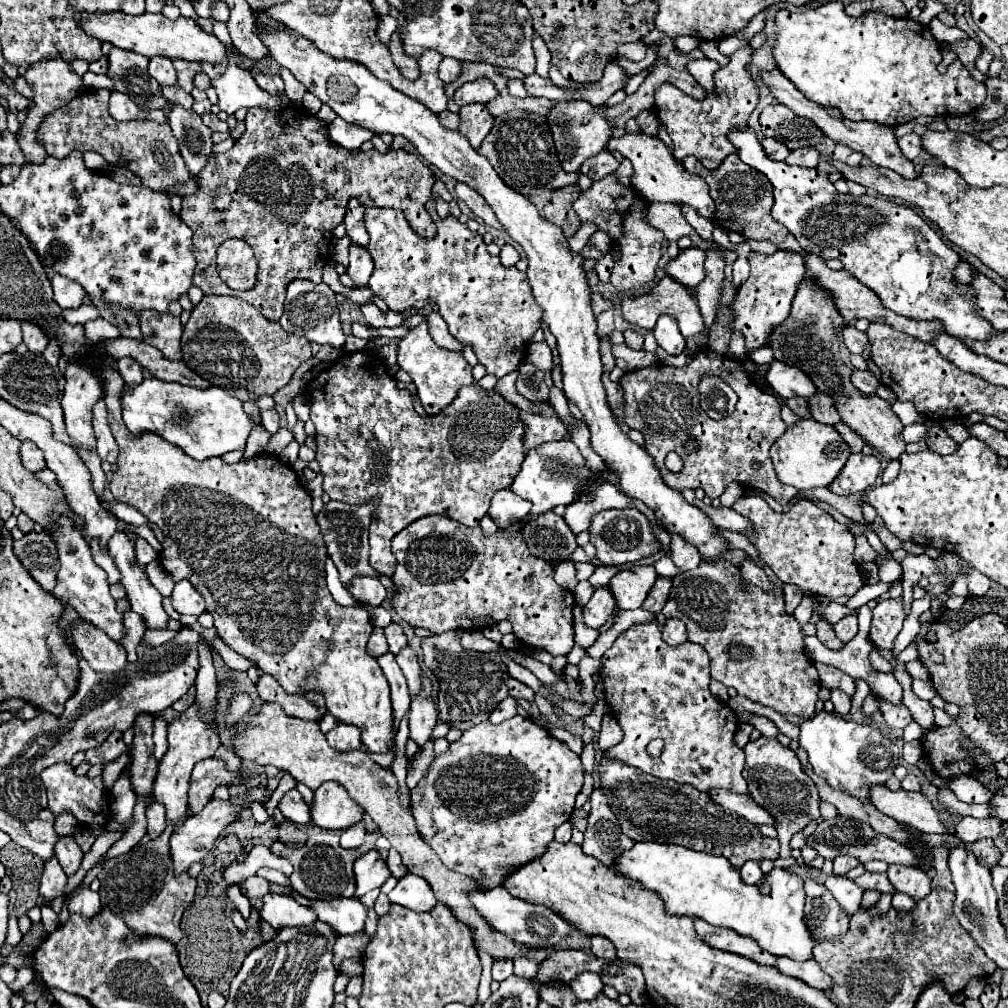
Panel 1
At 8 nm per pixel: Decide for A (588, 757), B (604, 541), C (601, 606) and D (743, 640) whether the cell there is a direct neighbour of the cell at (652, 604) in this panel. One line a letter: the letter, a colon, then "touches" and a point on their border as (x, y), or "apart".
A: apart
B: apart
C: apart
D: touches (668, 596)

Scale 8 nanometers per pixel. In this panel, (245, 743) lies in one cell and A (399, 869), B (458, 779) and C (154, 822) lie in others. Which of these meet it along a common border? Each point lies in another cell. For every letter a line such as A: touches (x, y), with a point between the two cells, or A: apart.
A: touches (401, 859)
B: touches (436, 852)
C: apart

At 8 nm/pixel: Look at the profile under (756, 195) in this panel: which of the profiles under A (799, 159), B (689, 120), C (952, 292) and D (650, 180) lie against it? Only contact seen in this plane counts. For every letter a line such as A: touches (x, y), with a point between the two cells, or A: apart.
A: apart
B: touches (703, 165)
C: touches (771, 188)
D: touches (706, 183)

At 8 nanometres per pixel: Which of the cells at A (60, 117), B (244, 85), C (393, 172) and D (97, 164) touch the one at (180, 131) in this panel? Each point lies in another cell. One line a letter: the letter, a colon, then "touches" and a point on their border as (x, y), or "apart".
A: touches (179, 149)
B: apart
C: touches (204, 165)
D: apart

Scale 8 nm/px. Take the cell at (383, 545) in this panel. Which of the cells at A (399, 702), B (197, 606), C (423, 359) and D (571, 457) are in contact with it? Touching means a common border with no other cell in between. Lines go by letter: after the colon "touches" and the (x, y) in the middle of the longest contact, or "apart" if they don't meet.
A: apart
B: apart
C: touches (451, 401)
D: touches (519, 471)

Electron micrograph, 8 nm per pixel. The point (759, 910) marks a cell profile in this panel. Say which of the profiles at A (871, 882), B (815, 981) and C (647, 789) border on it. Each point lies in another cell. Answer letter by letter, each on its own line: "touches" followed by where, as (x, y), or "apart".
A: apart
B: touches (795, 960)
C: touches (692, 849)

